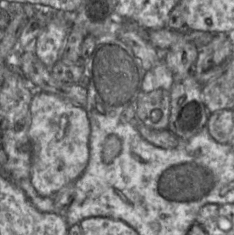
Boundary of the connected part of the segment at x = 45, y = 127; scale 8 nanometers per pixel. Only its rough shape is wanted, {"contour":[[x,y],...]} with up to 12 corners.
{"contour":[[34,90],[31,184],[53,197],[84,172],[84,107]]}

